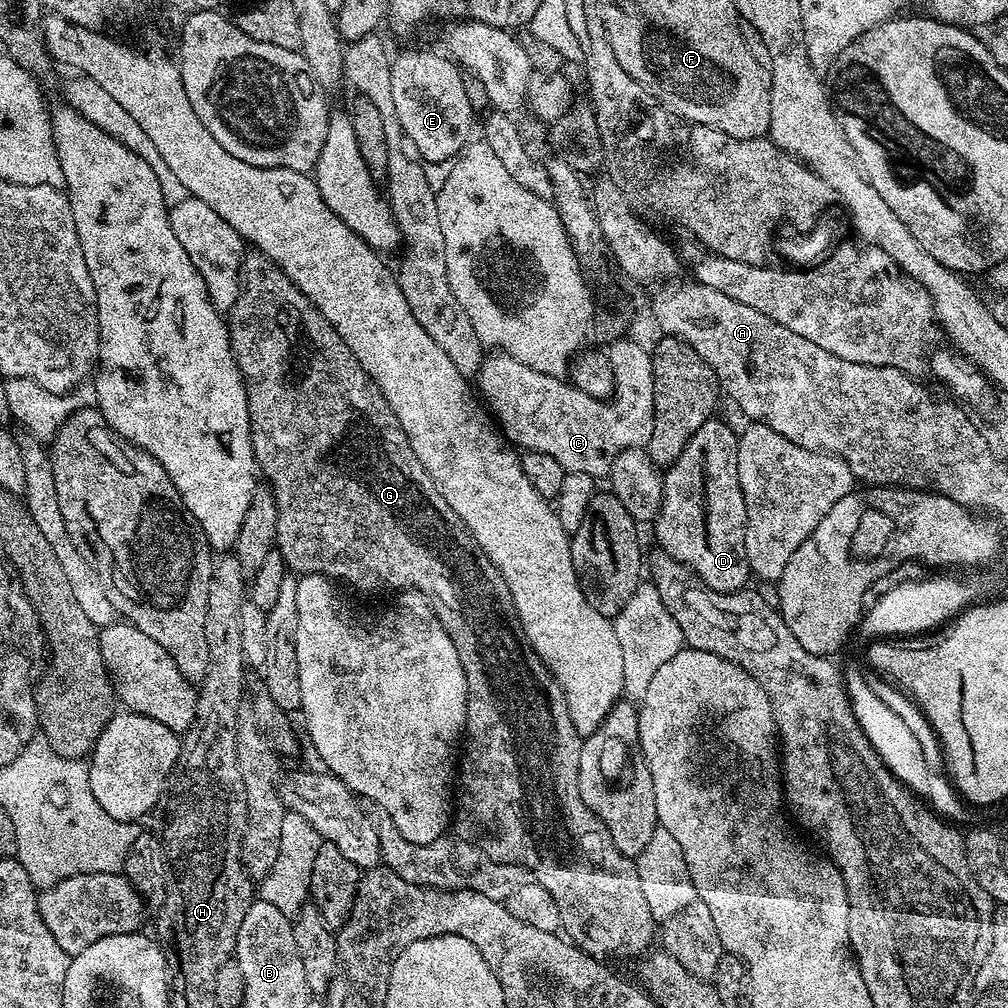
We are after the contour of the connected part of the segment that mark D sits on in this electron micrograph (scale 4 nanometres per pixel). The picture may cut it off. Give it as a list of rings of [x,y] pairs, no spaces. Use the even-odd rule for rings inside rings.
[[[713,418],[704,423],[704,430],[694,439],[702,446],[702,464],[706,466],[708,476],[708,520],[704,522],[704,530],[684,530],[682,508],[678,510],[676,488],[672,488],[674,482],[664,482],[660,512],[654,521],[656,540],[660,543],[657,545],[659,551],[670,554],[670,558],[696,572],[706,586],[719,592],[738,592],[750,580],[744,541],[744,525],[748,523],[746,502],[738,482],[738,436],[735,431],[732,433],[730,425]],[[694,536],[704,536],[704,540],[696,542]]]

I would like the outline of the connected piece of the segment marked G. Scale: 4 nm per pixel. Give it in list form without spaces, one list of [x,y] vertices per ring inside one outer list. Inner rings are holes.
[[[245,255],[240,296],[234,302],[231,312],[227,313],[226,323],[228,337],[232,343],[232,353],[246,386],[256,467],[262,473],[263,479],[264,476],[268,479],[265,480],[267,487],[272,489],[274,502],[278,506],[275,551],[284,559],[285,569],[300,576],[319,574],[335,578],[341,585],[349,584],[360,592],[388,592],[391,588],[423,592],[425,596],[435,601],[436,616],[442,622],[446,634],[450,634],[450,642],[454,642],[454,650],[458,650],[458,662],[462,662],[462,670],[466,674],[468,709],[464,723],[466,743],[463,745],[462,759],[458,764],[458,791],[454,796],[455,835],[461,840],[470,842],[478,850],[482,850],[494,862],[520,864],[526,871],[531,872],[535,883],[546,886],[546,890],[554,894],[554,902],[558,902],[563,935],[583,952],[588,952],[597,958],[617,956],[620,960],[628,960],[631,956],[643,957],[657,939],[658,921],[650,914],[650,906],[642,894],[642,881],[638,878],[635,859],[622,855],[618,846],[614,846],[614,838],[610,838],[610,830],[606,830],[606,826],[593,814],[590,806],[582,802],[582,794],[578,790],[578,762],[582,737],[574,722],[570,720],[570,710],[566,706],[564,692],[552,673],[548,671],[548,667],[540,661],[536,651],[524,639],[520,631],[520,619],[514,610],[514,602],[510,598],[506,580],[502,578],[502,574],[498,574],[494,562],[490,562],[490,558],[486,558],[484,551],[476,545],[475,538],[468,533],[462,518],[458,518],[458,514],[450,510],[446,498],[442,498],[438,486],[430,478],[430,474],[426,474],[422,462],[418,462],[418,454],[414,454],[382,390],[378,390],[370,374],[362,370],[358,358],[350,354],[350,346],[346,346],[346,342],[338,338],[336,331],[313,306],[310,298],[306,298],[306,294],[302,294],[302,290],[298,290],[298,286],[290,282],[290,278],[282,269],[277,268],[272,261],[262,255]]]

